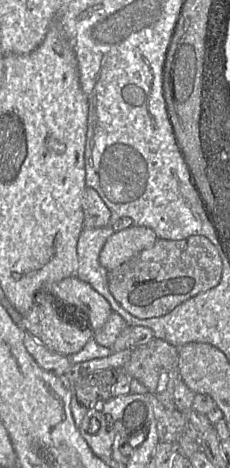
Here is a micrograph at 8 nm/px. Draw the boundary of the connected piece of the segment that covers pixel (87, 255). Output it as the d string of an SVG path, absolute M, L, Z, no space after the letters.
M105 226L105 227L102 227L102 228L93 228L93 229L88 229L88 228L83 228L82 229L82 231L81 231L81 233L80 233L80 236L79 236L79 239L78 239L78 244L77 244L77 270L76 270L76 274L75 274L75 276L79 279L79 280L81 280L81 281L84 281L84 282L86 282L86 283L88 283L89 285L91 285L91 287L95 290L95 291L97 291L100 295L102 295L107 301L108 301L108 303L110 304L110 306L111 306L111 309L112 309L112 311L114 312L114 307L111 305L111 303L110 303L110 301L113 301L114 300L114 297L112 296L112 294L110 293L110 291L109 291L109 285L108 285L108 271L100 264L100 262L99 262L99 254L100 254L100 252L101 252L101 250L102 250L102 248L103 248L103 246L104 246L104 244L105 244L105 242L107 241L107 239L112 235L112 234L114 234L114 230L113 230L113 228L111 227L111 226Z

